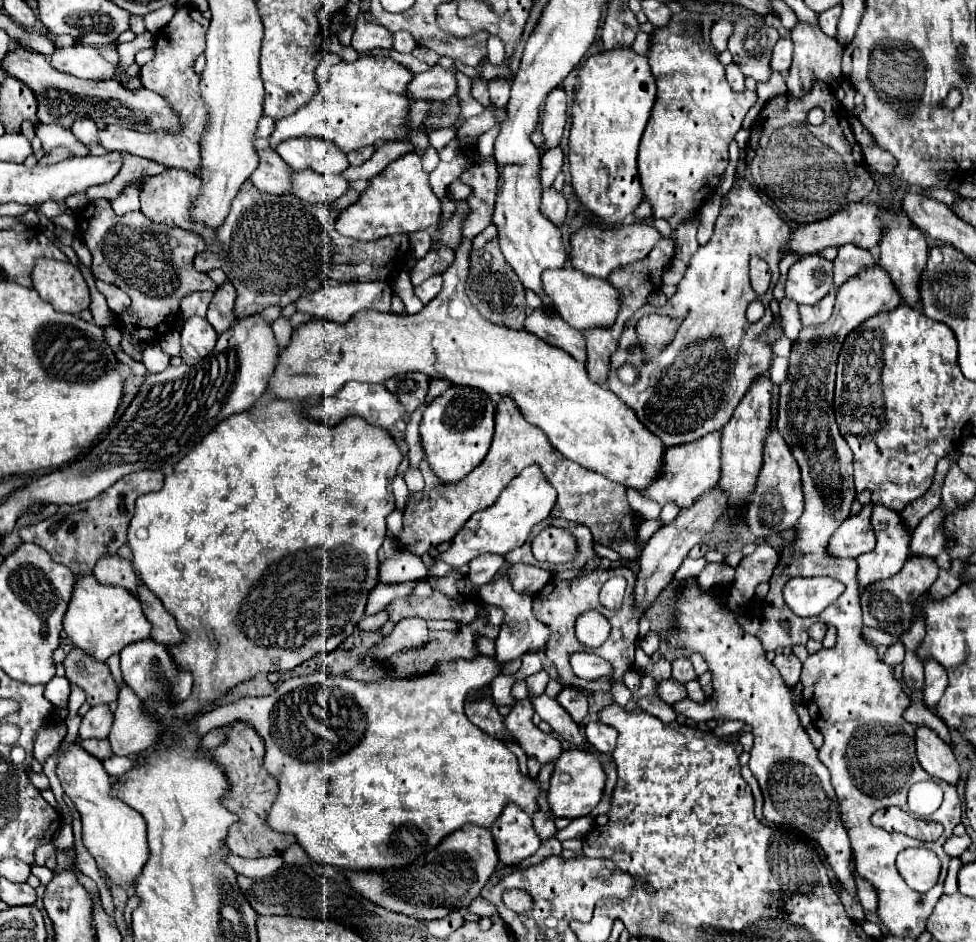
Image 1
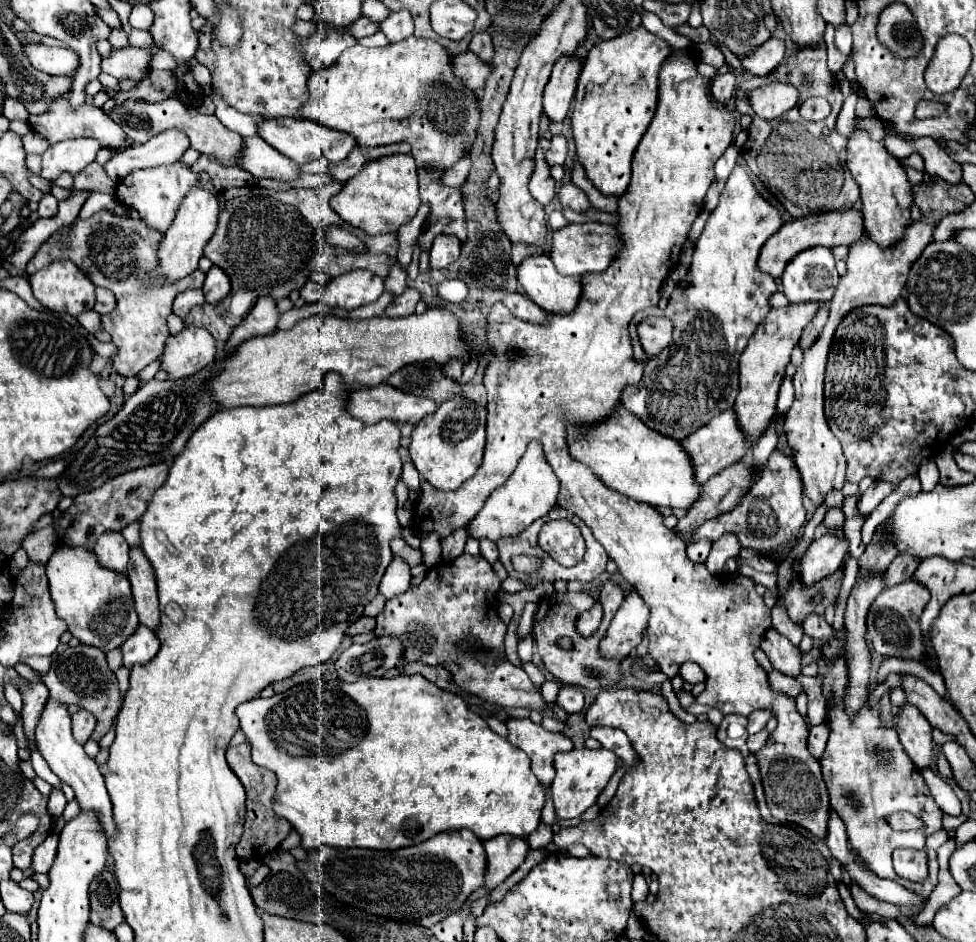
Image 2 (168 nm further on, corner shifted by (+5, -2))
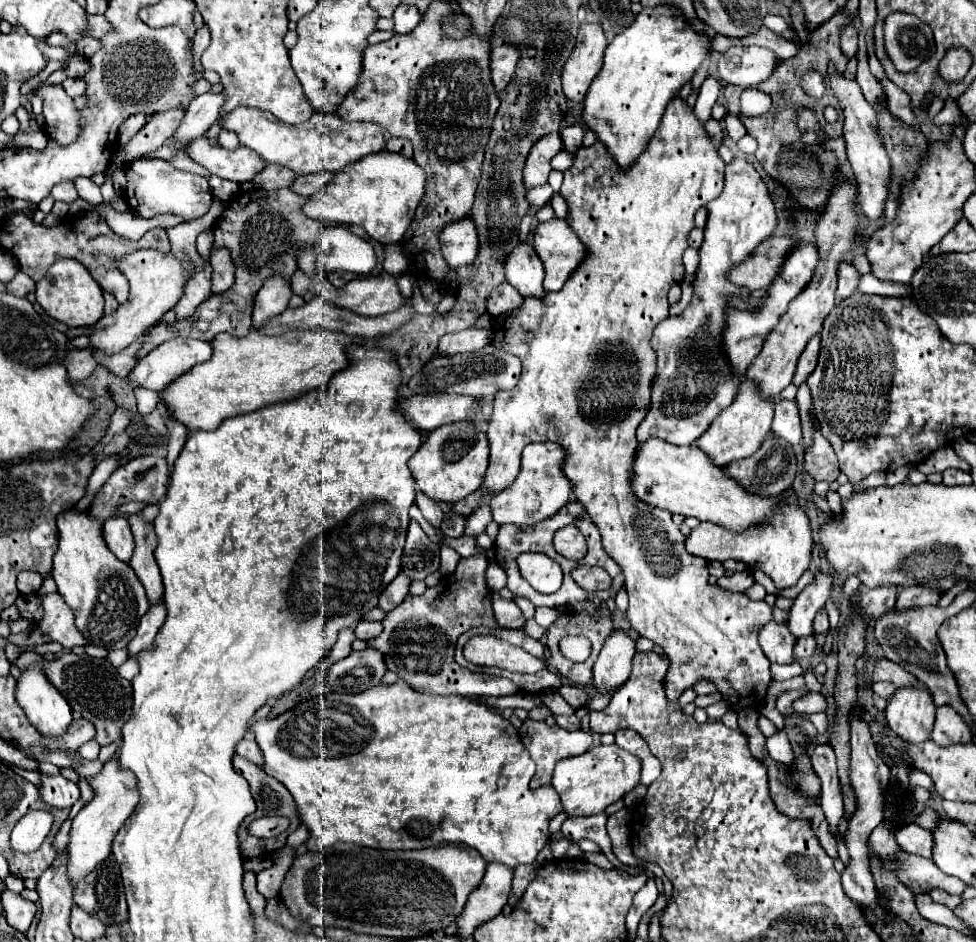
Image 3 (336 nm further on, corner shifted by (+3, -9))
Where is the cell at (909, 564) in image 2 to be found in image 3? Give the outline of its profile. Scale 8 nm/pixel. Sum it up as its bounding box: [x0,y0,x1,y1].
[859,586,899,618]

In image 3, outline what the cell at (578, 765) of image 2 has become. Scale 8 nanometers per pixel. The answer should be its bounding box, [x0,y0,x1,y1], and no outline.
[553,746,639,818]

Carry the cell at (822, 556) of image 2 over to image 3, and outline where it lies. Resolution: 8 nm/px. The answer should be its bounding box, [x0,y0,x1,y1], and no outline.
[789,570,833,636]

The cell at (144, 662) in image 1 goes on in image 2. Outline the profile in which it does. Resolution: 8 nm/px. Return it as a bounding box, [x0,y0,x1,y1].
[121,625,159,667]

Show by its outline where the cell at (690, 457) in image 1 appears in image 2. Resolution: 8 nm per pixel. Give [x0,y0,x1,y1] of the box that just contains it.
[681,407,751,485]

